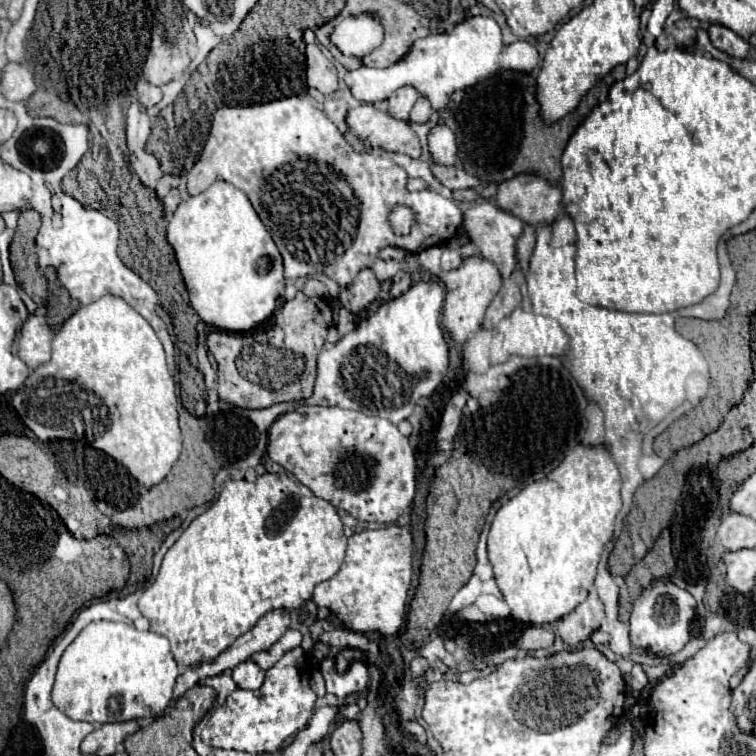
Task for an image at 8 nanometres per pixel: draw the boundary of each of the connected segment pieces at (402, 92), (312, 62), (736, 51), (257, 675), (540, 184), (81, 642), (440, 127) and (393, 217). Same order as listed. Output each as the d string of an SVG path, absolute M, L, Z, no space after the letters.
M400 87L398 91L394 91L394 95L390 95L390 99L388 99L388 105L390 105L390 115L392 117L396 117L396 119L408 119L408 115L410 115L410 109L412 109L412 105L416 103L416 99L418 99L420 95L418 95L418 91L414 89L414 87Z
M306 45L306 83L324 95L338 89L338 71L318 45Z
M710 25L708 33L710 33L710 41L716 49L728 53L734 59L746 59L748 57L747 41L741 39L732 30L726 29L722 25Z
M248 659L232 669L232 679L242 689L260 689L264 683L264 669L260 669L252 659Z
M520 173L514 179L498 185L496 205L528 225L554 223L560 213L562 193L544 177L534 173Z
M96 621L82 629L82 633L68 645L64 651L56 683L52 691L54 705L74 721L92 721L92 723L114 723L128 719L158 717L166 711L172 701L172 689L178 677L178 665L170 653L168 639L152 631L138 631L128 623Z
M438 123L428 133L428 151L440 165L452 165L456 161L456 137L448 125Z
M396 207L396 209L392 209L392 213L390 213L390 225L392 225L392 229L396 233L400 233L400 235L408 233L410 227L412 227L412 223L414 223L414 213L408 207Z

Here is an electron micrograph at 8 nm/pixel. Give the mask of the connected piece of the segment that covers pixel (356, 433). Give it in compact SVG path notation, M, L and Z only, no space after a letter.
M300 405L298 409L280 415L268 431L268 457L290 471L300 483L304 483L316 497L326 499L336 509L360 521L394 523L412 503L416 495L416 461L408 439L386 419L368 417L362 411Z

